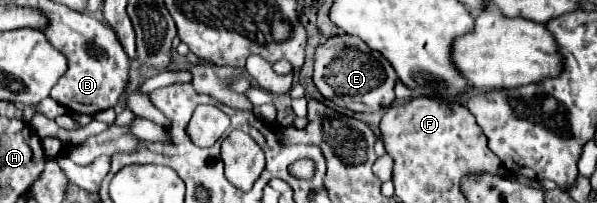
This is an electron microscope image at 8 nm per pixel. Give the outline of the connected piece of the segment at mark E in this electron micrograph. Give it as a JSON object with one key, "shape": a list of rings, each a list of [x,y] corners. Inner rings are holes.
{"shape":[[[348,34],[334,36],[318,44],[314,52],[314,84],[318,92],[340,110],[378,112],[388,108],[394,102],[396,80],[398,76],[390,62],[380,52],[370,50],[360,38]]]}

